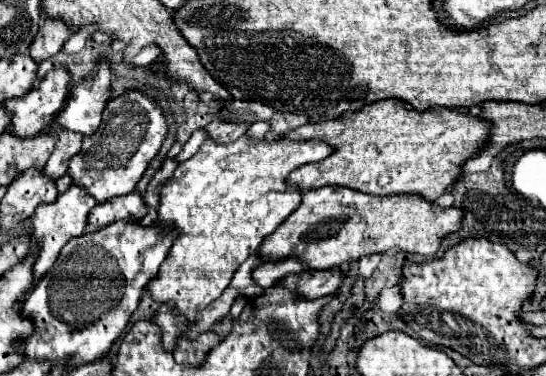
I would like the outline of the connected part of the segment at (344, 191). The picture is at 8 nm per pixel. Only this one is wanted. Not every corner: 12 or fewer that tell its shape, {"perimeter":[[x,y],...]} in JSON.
{"perimeter":[[343,186],[303,194],[267,260],[319,270],[435,256],[463,210]]}

